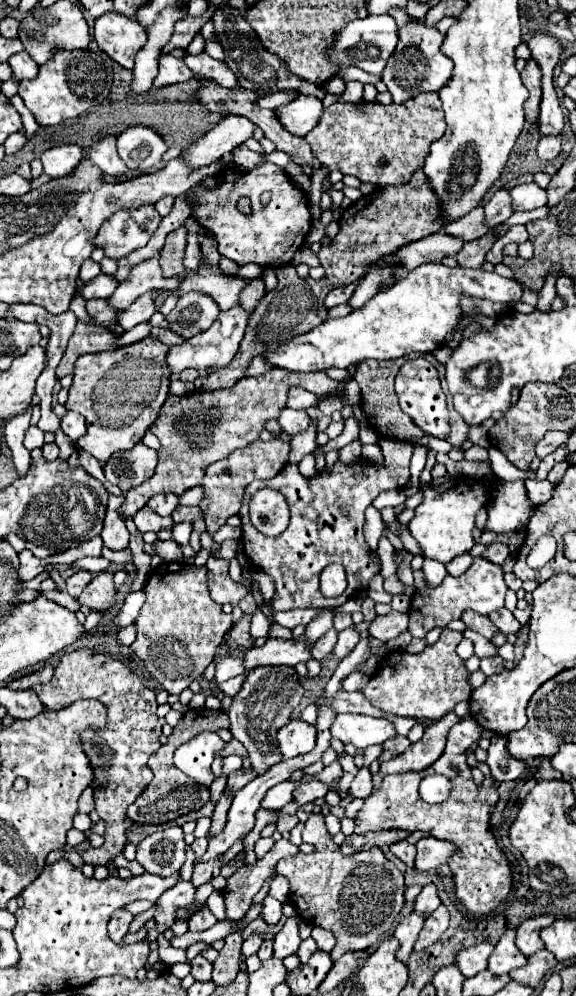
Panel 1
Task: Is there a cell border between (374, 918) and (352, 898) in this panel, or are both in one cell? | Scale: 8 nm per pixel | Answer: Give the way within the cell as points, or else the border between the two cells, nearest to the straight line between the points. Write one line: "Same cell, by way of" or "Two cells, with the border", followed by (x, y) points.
Same cell, by way of (366, 905)

